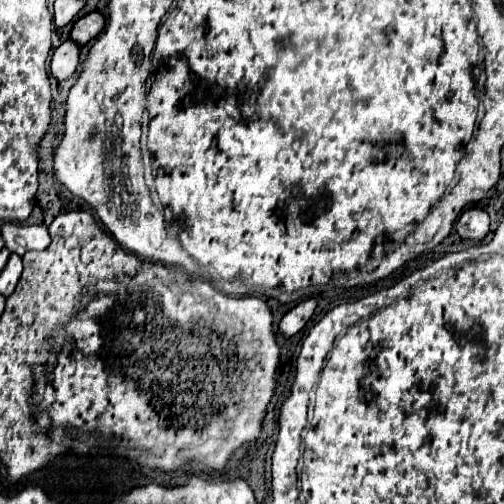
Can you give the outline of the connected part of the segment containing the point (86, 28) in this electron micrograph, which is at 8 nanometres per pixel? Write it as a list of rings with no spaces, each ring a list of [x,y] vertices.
[[[98,12],[86,14],[74,24],[74,28],[70,32],[70,40],[72,42],[76,40],[78,46],[84,46],[88,40],[92,40],[96,34],[100,34],[102,28],[104,28],[104,16],[102,14],[98,14]]]

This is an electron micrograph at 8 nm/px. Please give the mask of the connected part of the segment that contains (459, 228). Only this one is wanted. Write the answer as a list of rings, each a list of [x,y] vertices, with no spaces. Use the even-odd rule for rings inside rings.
[[[470,208],[470,210],[460,214],[460,218],[456,222],[456,232],[462,238],[482,240],[488,234],[488,226],[490,226],[488,214],[484,210],[480,210],[480,208]]]

